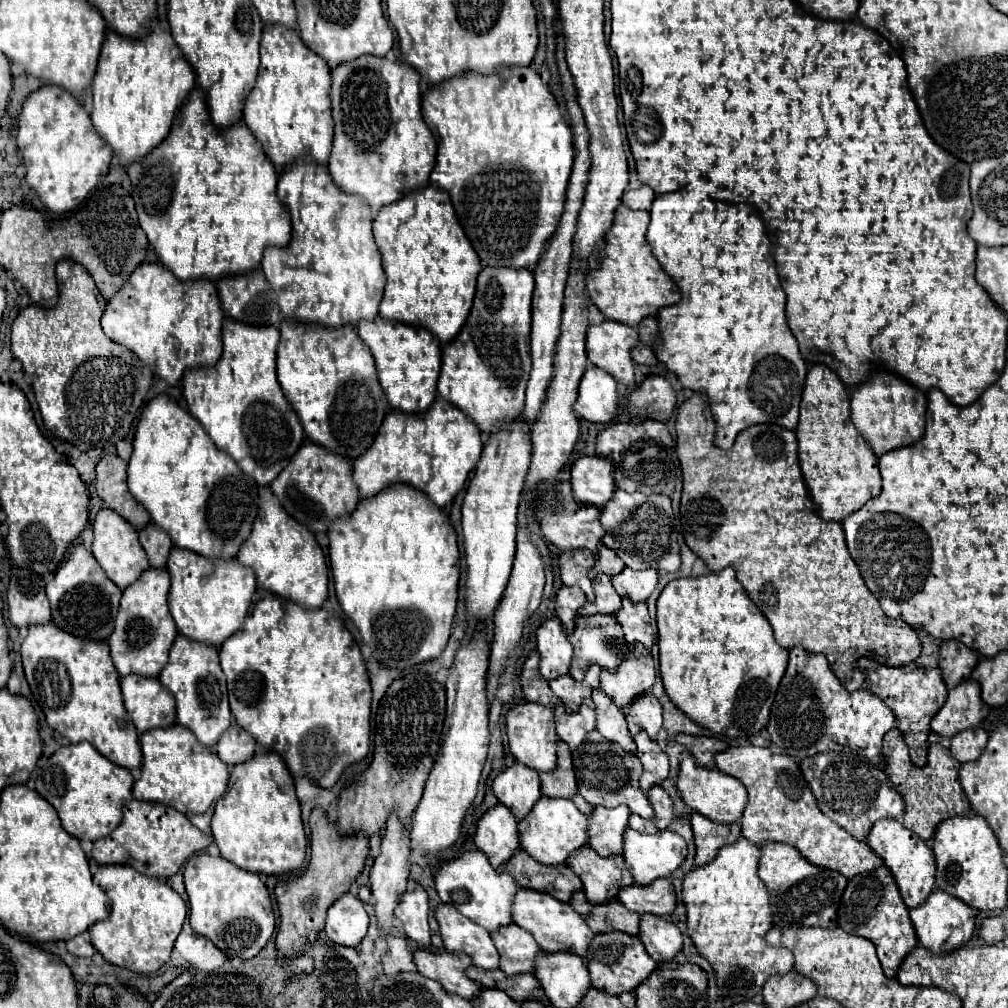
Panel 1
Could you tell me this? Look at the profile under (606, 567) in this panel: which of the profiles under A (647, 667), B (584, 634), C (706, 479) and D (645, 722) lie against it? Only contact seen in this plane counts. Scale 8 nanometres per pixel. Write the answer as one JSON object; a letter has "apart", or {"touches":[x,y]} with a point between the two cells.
{"A":"apart","B":"apart","C":"apart","D":"apart"}

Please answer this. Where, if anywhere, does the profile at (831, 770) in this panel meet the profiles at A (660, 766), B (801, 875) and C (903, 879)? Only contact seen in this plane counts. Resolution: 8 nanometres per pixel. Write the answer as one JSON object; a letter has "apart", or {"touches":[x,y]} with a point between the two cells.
{"A":"apart","B":"apart","C":{"touches":[881,819]}}

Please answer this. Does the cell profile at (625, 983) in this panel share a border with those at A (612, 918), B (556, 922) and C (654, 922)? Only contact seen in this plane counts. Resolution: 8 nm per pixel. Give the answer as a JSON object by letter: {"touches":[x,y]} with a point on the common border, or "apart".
{"A":{"touches":[619,930]},"B":{"touches":[589,945]},"C":{"touches":[646,951]}}

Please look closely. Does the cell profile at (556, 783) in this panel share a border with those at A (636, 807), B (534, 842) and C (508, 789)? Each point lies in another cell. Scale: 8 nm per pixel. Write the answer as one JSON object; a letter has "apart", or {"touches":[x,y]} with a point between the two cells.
{"A":{"touches":[576,782]},"B":{"touches":[568,799]},"C":{"touches":[540,783]}}

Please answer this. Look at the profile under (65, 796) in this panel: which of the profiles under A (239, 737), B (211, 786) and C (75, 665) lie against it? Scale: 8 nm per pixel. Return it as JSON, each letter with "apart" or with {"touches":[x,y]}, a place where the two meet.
{"A":"apart","B":{"touches":[132,790]},"C":{"touches":[100,753]}}

